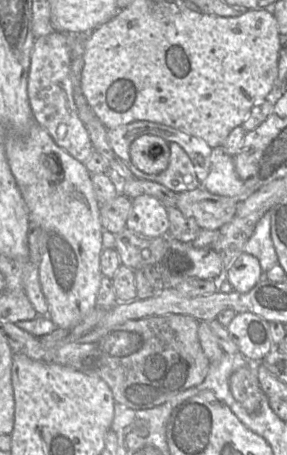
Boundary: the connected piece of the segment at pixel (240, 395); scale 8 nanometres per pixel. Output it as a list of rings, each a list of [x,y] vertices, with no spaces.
[[[248,362],[248,366],[239,368],[229,378],[233,397],[250,413],[258,412],[262,397],[268,397],[259,384],[257,363],[260,362]]]

